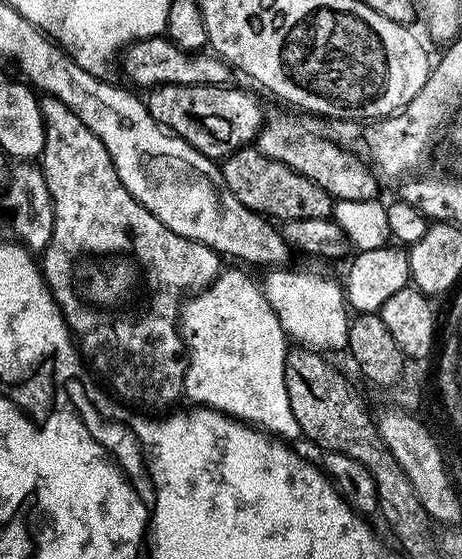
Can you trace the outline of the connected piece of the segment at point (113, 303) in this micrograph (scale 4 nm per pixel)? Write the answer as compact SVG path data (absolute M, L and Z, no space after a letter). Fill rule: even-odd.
M47 94L40 99L39 108L45 125L41 167L55 203L53 234L41 256L43 279L59 304L90 371L106 381L124 405L139 410L170 409L175 406L170 404L183 396L183 379L187 373L183 335L179 332L179 309L188 294L202 292L219 278L221 257L201 242L173 234L169 226L145 210L125 190L121 178L117 178L117 170L101 138L65 102Z

